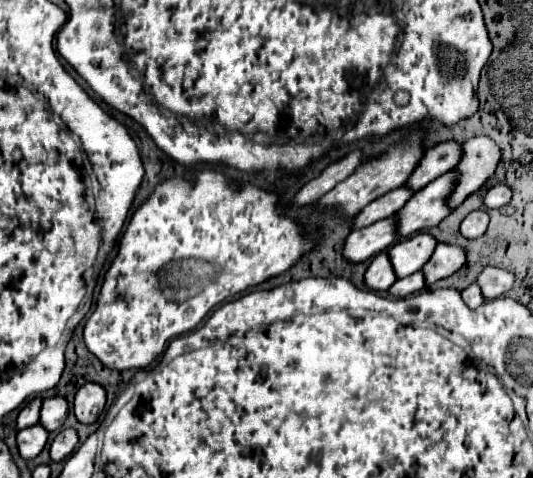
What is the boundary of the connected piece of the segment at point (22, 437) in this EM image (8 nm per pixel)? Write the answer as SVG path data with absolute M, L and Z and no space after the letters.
M33 425L33 427L27 427L27 429L19 431L17 433L17 449L19 449L19 455L23 459L37 457L43 451L43 447L45 447L47 435L49 433L41 425Z

